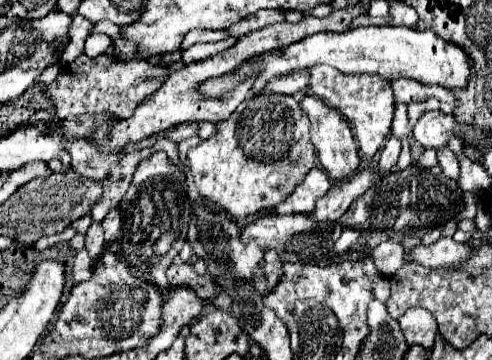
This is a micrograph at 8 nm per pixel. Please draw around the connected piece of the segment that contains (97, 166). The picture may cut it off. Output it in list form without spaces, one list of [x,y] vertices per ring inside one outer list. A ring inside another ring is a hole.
[[[157,139],[157,143],[153,147],[147,147],[147,149],[141,149],[141,151],[131,151],[131,153],[125,153],[125,155],[117,155],[117,153],[103,153],[99,151],[93,143],[67,143],[67,151],[71,155],[71,165],[73,165],[73,171],[79,171],[79,175],[87,175],[91,179],[107,179],[107,187],[103,187],[103,199],[99,199],[99,205],[93,207],[91,211],[91,217],[93,217],[93,223],[101,223],[103,217],[107,215],[107,211],[111,207],[117,207],[117,195],[123,195],[129,187],[129,181],[131,181],[131,175],[135,171],[135,167],[139,165],[139,161],[147,159],[147,155],[155,153],[155,151],[165,151],[167,155],[171,155],[171,161],[173,163],[179,163],[179,167],[183,171],[187,171],[187,167],[179,161],[179,153],[177,153],[177,145],[175,143],[167,143],[167,139]]]

